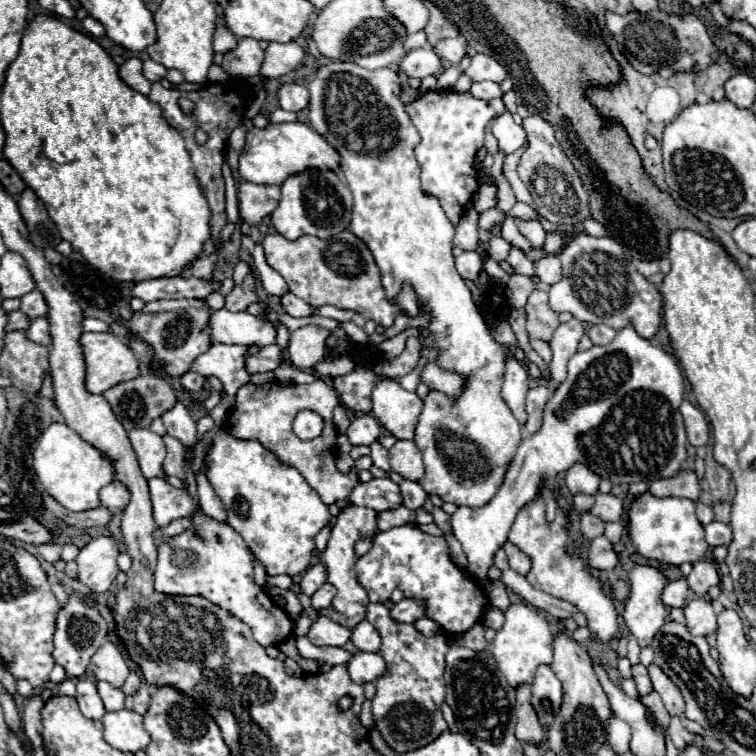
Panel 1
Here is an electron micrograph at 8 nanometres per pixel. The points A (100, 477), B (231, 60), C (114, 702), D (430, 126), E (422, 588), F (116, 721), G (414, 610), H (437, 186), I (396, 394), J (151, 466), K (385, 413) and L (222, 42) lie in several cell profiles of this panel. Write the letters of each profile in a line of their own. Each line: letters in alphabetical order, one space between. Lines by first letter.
A
B
C
D H
E
F
G
I K
J
L

